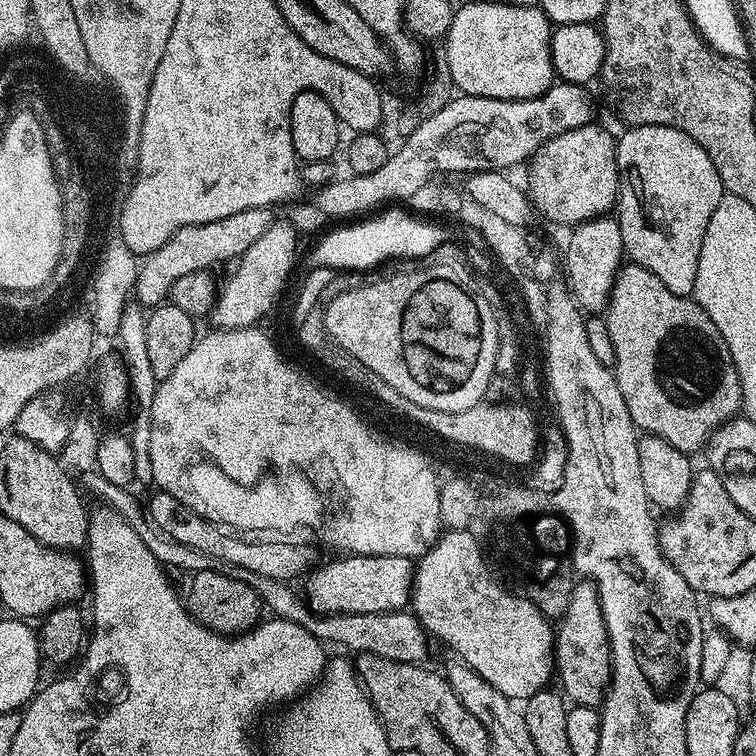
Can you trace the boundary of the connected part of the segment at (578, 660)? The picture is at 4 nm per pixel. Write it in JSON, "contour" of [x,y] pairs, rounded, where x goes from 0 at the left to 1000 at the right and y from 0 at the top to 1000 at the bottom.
{"contour":[[[763,771],[754,786],[753,800],[739,817],[733,836],[733,873],[738,880],[739,909],[758,933],[772,931],[776,937],[788,937],[798,927],[810,899],[810,861],[787,772]]]}

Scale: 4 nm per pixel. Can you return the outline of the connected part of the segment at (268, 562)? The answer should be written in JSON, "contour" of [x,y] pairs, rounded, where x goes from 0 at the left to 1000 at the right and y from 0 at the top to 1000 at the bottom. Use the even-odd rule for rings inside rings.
{"contour":[[[202,649],[202,656],[194,659],[193,673],[198,685],[209,690],[213,701],[220,701],[234,717],[249,722],[253,728],[262,728],[266,733],[275,733],[282,738],[291,738],[294,743],[304,743],[307,749],[320,749],[320,754],[332,754],[335,759],[347,759],[347,765],[362,765],[377,770],[390,769],[409,755],[414,745],[413,730],[407,725],[390,725],[388,716],[381,712],[344,712],[340,720],[327,720],[324,710],[298,701],[292,694],[274,688],[251,671],[235,664],[230,653]]]}

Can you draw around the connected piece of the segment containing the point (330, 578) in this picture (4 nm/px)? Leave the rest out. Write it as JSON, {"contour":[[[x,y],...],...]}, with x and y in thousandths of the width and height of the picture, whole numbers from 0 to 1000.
{"contour":[[[455,733],[401,763],[399,787],[419,812],[500,812],[541,803],[545,791],[548,742],[530,735],[467,735]]]}

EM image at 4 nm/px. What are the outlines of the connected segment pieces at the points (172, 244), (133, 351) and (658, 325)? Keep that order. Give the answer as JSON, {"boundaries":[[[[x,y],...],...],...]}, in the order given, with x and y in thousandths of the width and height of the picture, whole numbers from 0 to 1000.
{"boundaries":[[[[337,275],[304,283],[304,288],[288,288],[288,294],[267,294],[237,302],[209,331],[196,335],[184,351],[177,392],[192,409],[200,410],[224,396],[230,373],[246,362],[274,360],[295,344],[311,347],[317,343],[336,320],[362,292],[360,275]]],[[[172,399],[161,415],[153,450],[155,454],[159,452],[161,463],[159,474],[168,489],[171,522],[175,530],[175,544],[177,542],[175,561],[172,569],[169,567],[169,578],[173,585],[173,594],[177,597],[179,639],[200,644],[205,639],[201,608],[198,608],[200,542],[209,504],[200,488],[198,472],[194,471],[193,423],[192,409],[184,401]]],[[[831,347],[815,364],[799,425],[807,437],[807,452],[812,452],[817,516],[823,516],[828,542],[833,542],[833,553],[848,573],[881,579],[886,590],[919,601],[960,557],[980,544],[981,511],[966,463],[958,456],[950,431],[939,426],[934,410],[919,396],[886,389],[860,357]]]]}

